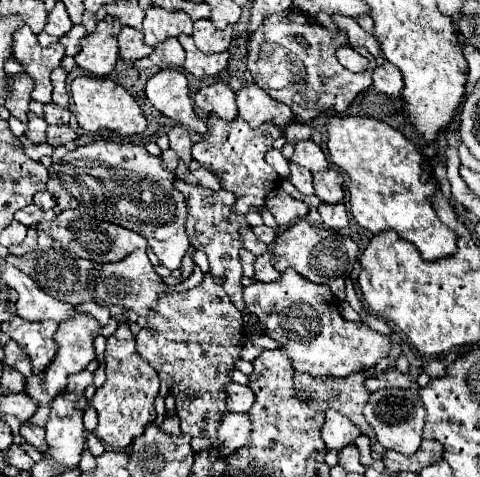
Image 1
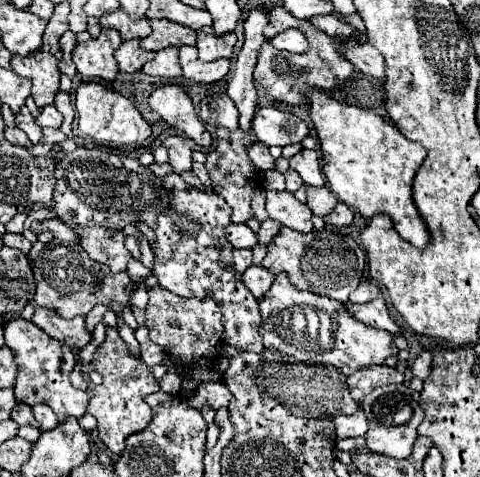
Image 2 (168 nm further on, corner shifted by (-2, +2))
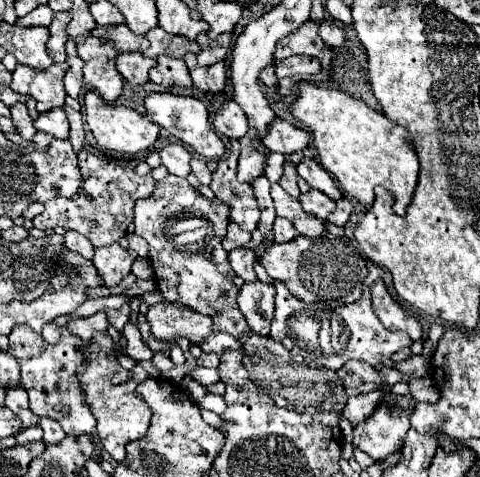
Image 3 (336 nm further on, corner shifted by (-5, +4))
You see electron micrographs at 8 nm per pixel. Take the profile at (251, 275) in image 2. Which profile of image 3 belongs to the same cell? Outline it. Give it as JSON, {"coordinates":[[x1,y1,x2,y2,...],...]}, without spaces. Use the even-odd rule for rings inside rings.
{"coordinates":[[259,279,245,283,239,291,239,297,237,297,239,309,243,311,249,327,259,335,269,333,269,325,275,309,273,301,275,301,275,287]]}

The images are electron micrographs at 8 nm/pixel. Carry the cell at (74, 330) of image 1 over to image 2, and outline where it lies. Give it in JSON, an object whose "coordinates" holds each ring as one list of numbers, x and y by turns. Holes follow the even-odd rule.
{"coordinates":[[96,305,88,315,86,315,85,318,85,324,88,329,90,329,90,332,93,332,96,325,102,321,102,317,104,317,104,313,108,311,108,307,102,307,102,305]]}

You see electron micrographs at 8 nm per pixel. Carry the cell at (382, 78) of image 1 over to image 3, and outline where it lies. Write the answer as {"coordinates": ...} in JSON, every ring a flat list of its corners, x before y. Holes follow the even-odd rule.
{"coordinates":[[325,19,321,25,319,25,319,35,321,35,321,39,325,41,325,45,329,45,329,47,345,47,345,41,347,39,343,39,343,27,339,27,339,25,335,25,331,19]]}

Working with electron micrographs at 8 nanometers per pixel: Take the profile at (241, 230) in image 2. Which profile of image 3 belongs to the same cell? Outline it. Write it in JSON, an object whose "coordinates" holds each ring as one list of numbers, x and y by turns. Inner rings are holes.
{"coordinates":[[231,221,229,227,227,227,227,235,225,235,225,239,223,239,223,247,225,247,227,251,233,251,233,249,239,249,239,247,245,247,249,241,251,241,251,233,239,229,239,227]]}

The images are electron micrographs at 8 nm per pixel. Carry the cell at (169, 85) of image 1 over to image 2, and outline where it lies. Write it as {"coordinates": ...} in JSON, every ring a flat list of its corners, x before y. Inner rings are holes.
{"coordinates":[[160,85,148,99,152,111,160,115,170,127,180,131,184,137,192,139,198,147,208,149,212,145,212,135,198,117,192,99,178,85]]}

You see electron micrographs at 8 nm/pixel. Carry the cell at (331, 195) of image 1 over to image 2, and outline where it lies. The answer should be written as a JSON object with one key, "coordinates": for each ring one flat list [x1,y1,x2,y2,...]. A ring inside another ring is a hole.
{"coordinates":[[306,187,306,193,308,193,306,205,318,217,328,215,336,207,336,203,338,203,334,193,328,187]]}

